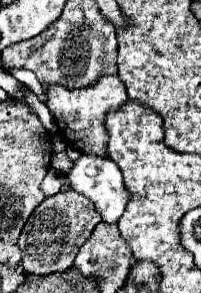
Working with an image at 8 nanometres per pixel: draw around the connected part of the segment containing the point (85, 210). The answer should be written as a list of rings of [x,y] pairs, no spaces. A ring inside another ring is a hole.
[[[73,190],[57,192],[55,196],[43,200],[33,210],[19,236],[19,248],[23,252],[23,260],[21,260],[23,270],[27,274],[39,274],[39,276],[69,270],[79,248],[83,246],[83,242],[87,242],[87,238],[91,236],[93,228],[99,222],[101,216],[95,212],[93,202]]]

